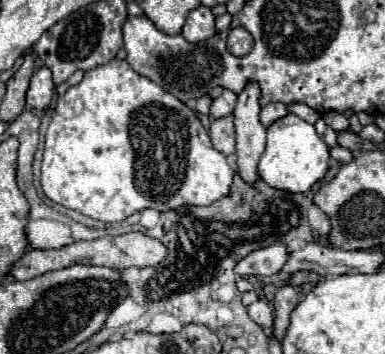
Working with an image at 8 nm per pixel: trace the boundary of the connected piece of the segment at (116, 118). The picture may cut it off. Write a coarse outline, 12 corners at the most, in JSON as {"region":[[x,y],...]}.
{"region":[[126,60],[58,96],[40,186],[100,222],[210,206],[234,168]]}

